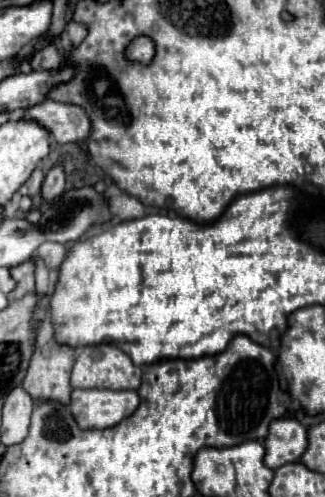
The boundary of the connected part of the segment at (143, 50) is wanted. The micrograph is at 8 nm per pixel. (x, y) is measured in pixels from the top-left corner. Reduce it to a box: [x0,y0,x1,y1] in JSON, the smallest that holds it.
[125,35,155,65]

